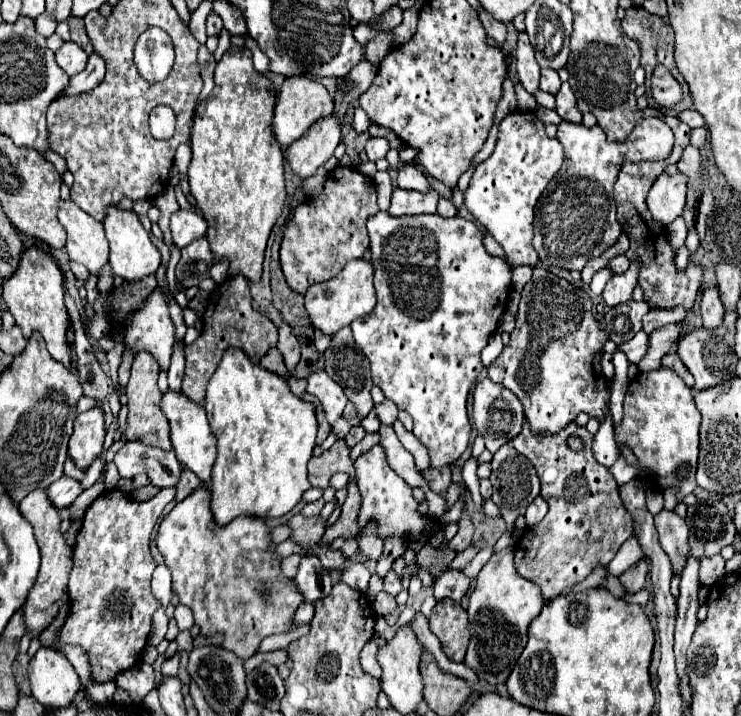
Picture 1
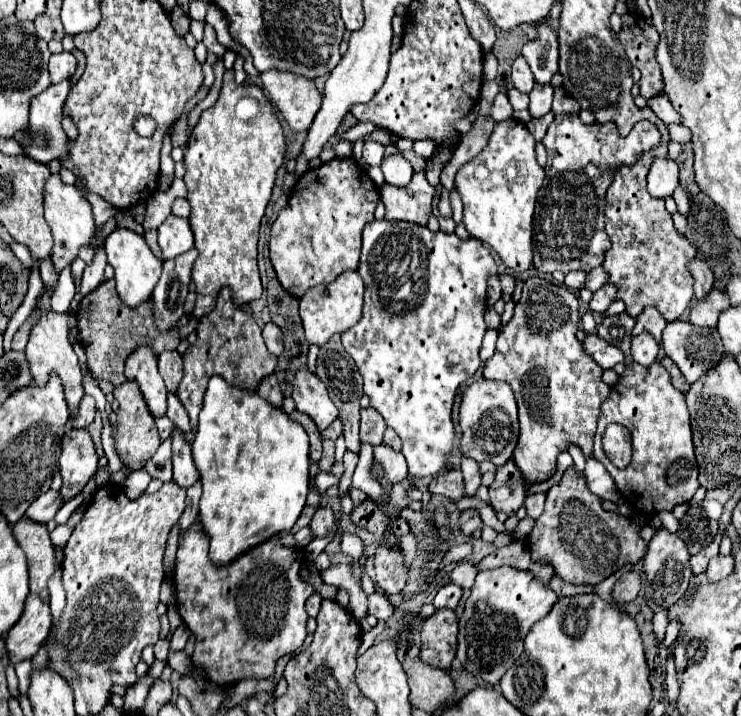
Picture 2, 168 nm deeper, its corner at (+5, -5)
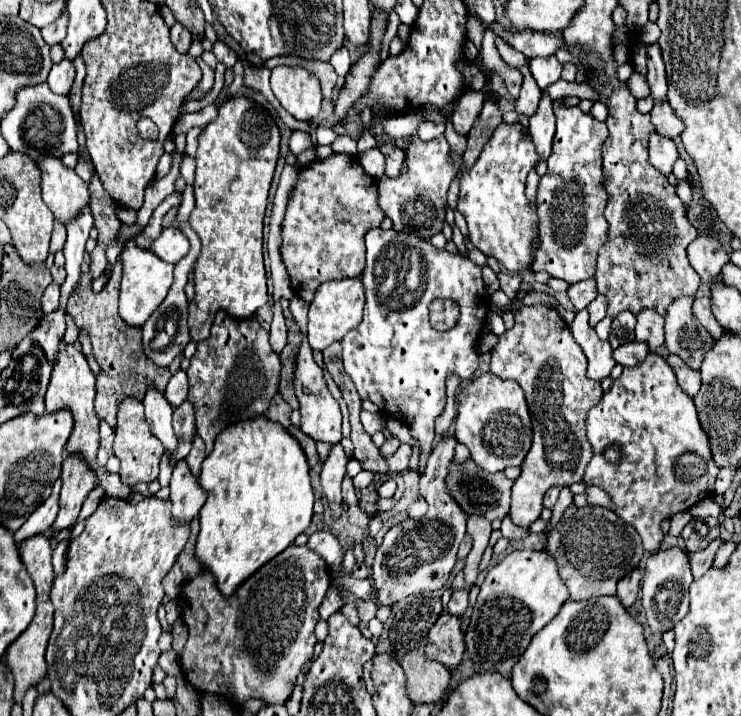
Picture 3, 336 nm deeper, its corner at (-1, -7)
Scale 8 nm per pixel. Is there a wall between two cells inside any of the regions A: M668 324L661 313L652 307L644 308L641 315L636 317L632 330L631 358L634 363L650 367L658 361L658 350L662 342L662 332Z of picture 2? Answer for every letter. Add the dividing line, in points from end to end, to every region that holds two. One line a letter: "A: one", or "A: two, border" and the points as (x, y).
A: two, border (634, 337), (638, 333), (647, 332), (659, 343)

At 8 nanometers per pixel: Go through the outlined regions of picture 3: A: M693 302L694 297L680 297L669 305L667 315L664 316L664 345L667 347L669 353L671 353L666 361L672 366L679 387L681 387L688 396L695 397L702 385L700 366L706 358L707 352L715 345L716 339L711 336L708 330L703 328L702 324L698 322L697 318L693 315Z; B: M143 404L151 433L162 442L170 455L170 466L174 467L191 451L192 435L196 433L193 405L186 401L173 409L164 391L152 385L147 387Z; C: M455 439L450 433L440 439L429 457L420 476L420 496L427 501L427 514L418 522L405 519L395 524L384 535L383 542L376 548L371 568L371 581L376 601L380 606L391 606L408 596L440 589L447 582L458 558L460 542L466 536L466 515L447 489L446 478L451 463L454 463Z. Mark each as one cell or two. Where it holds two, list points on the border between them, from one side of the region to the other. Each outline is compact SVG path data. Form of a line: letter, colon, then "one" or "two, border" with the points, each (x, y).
A: two, border (671, 354), (674, 353), (685, 364), (699, 370)
B: two, border (174, 409), (171, 414), (171, 427), (174, 431), (176, 442), (170, 455)
C: one

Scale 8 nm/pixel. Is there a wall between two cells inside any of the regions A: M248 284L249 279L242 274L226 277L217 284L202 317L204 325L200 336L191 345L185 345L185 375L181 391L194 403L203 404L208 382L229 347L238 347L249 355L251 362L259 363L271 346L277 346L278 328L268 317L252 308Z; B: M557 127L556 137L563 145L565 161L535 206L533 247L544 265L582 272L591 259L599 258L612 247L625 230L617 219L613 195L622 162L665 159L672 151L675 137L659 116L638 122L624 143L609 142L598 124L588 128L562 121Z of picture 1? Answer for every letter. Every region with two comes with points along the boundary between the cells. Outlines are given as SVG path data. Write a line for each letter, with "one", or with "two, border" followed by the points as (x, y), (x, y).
A: one
B: one

